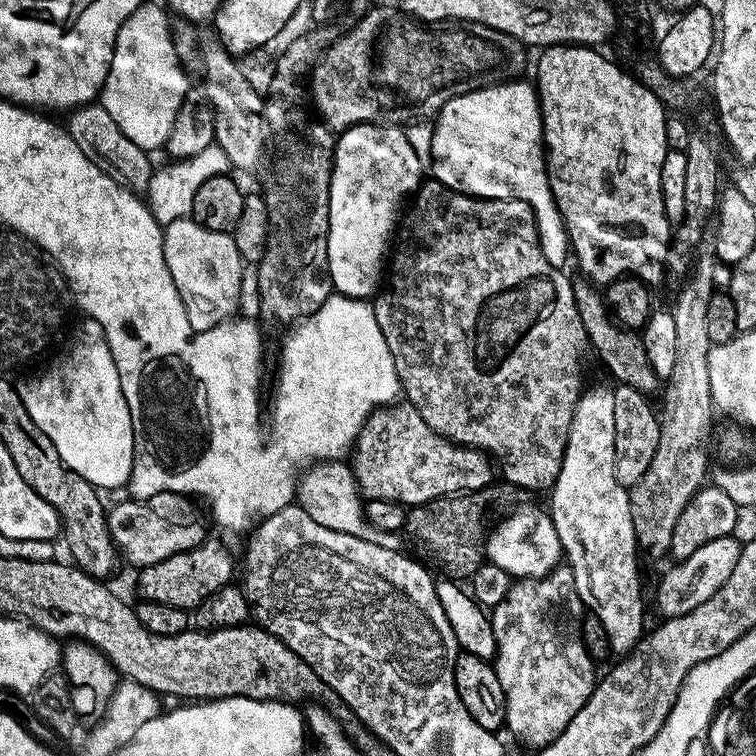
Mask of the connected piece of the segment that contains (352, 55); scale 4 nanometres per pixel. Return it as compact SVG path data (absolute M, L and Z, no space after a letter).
M369 7L357 19L360 21L356 26L346 36L341 35L331 47L324 49L323 56L310 69L311 103L312 100L316 103L320 111L319 119L333 133L339 134L356 124L407 126L413 122L424 122L435 117L446 102L462 94L470 94L492 84L502 84L523 73L520 71L524 68L526 48L513 36L490 30L481 24L463 24L461 20L422 24L392 8Z

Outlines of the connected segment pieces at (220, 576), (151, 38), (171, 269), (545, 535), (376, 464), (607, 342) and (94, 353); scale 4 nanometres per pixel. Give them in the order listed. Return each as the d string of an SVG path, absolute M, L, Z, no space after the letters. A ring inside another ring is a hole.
M213 538L205 540L196 549L174 554L174 558L165 558L163 562L154 562L154 566L139 569L136 588L143 599L150 602L162 602L166 606L194 610L214 590L233 583L232 556L224 544Z
M146 2L138 6L138 10L130 14L126 22L122 22L110 70L98 97L98 103L109 112L110 118L114 118L122 134L126 134L134 146L149 154L155 153L155 148L160 150L165 147L174 130L174 120L190 89L190 77L180 65L174 50L173 25L168 24L169 13L161 8Z
M191 218L175 220L163 225L163 229L166 270L170 278L174 278L174 286L182 298L193 332L205 332L233 319L240 304L246 265L238 254L231 232L206 230L206 226Z
M513 507L487 533L488 552L486 548L486 560L487 563L506 570L506 574L513 578L541 580L543 576L549 576L556 568L561 567L562 549L558 538L558 530L554 530L551 515L545 509L543 512L540 508L520 507Z
M407 402L402 406L398 405L392 404L372 412L364 423L363 430L359 432L359 438L356 439L350 467L365 501L394 501L409 508L434 501L439 497L476 492L493 485L496 470L487 453L442 438L426 425L416 407Z
M577 279L572 285L574 298L578 306L578 318L582 318L582 326L588 335L588 343L591 351L600 355L602 363L608 367L610 375L616 379L617 385L625 384L634 390L645 394L652 394L652 391L659 389L662 384L662 376L656 373L652 360L648 357L648 348L644 345L641 333L636 330L629 330L616 323L612 319L608 305L605 304L601 289L587 279Z
M91 318L85 321L85 324L77 326L68 349L41 376L32 376L25 384L19 385L22 406L26 414L34 418L34 426L38 426L38 430L42 430L42 434L54 442L54 450L58 450L62 462L74 470L74 474L86 478L86 482L93 484L97 490L123 489L134 466L134 426L130 418L130 406L126 406L118 378L118 366L114 366L103 326Z

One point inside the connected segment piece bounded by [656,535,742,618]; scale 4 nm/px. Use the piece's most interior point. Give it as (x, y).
(690, 581)

